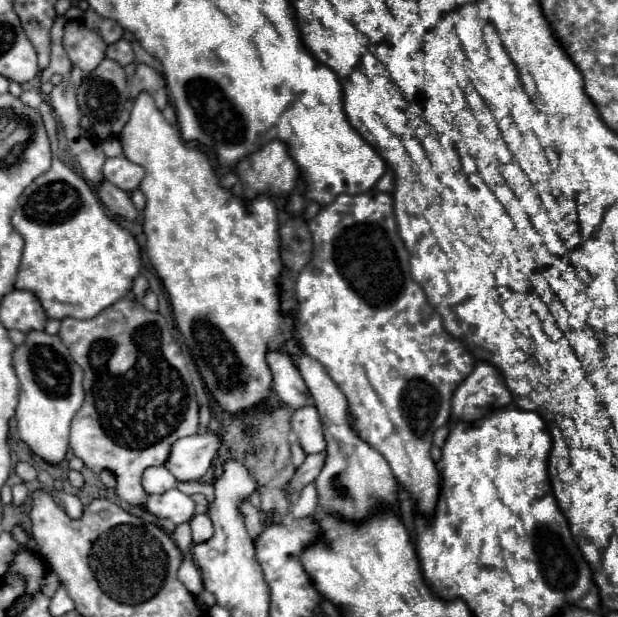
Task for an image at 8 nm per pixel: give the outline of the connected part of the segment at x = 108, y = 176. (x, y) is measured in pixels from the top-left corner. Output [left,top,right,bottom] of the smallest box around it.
[104,157,144,193]

